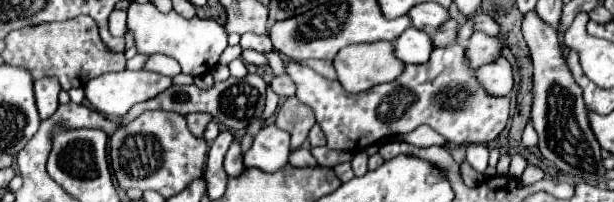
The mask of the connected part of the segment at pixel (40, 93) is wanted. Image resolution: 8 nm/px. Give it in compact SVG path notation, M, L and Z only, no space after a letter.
M41 78L39 82L35 82L35 98L37 98L37 108L39 108L39 116L41 118L49 118L59 102L57 102L57 94L61 92L61 86L57 82L57 78Z

